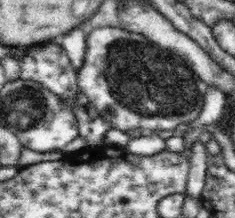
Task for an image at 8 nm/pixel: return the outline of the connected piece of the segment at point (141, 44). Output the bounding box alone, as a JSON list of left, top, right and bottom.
[78,27,210,135]

